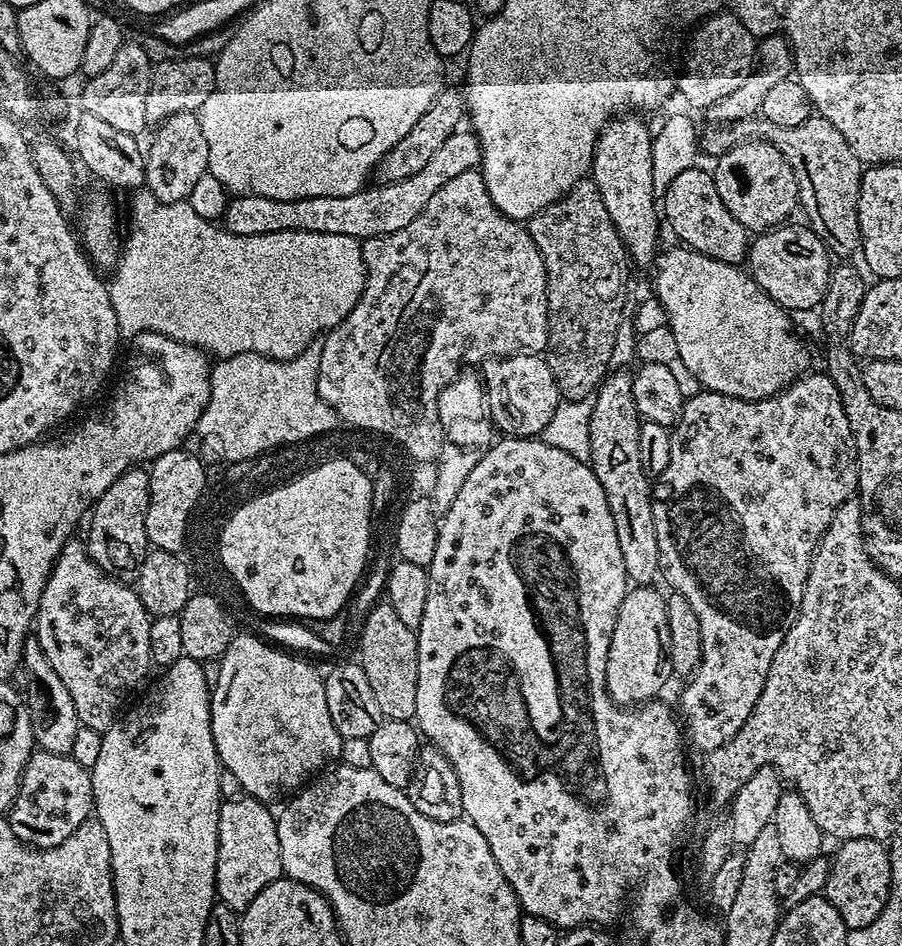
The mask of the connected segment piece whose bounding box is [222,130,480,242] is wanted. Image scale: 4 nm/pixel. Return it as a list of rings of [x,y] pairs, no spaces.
[[[457,130],[450,134],[450,138],[446,138],[446,143],[433,154],[430,162],[426,162],[426,166],[422,166],[422,170],[418,170],[418,174],[410,174],[410,178],[402,178],[402,182],[376,182],[354,194],[297,200],[233,195],[224,211],[222,227],[225,232],[235,236],[317,232],[342,234],[363,242],[382,234],[394,234],[394,230],[402,230],[402,226],[414,222],[414,218],[418,218],[418,214],[426,210],[426,202],[430,202],[430,198],[434,198],[434,194],[438,194],[438,190],[442,190],[442,186],[446,186],[450,178],[458,178],[458,174],[466,174],[479,167],[480,143],[476,133],[471,130]]]

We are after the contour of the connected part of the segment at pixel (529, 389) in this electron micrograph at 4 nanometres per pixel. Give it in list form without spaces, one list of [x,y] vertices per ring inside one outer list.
[[[520,353],[514,356],[492,357],[480,365],[483,377],[502,384],[506,410],[492,418],[493,425],[503,435],[512,438],[534,438],[541,435],[548,422],[552,420],[562,397],[554,382],[553,371],[545,357],[537,353]]]

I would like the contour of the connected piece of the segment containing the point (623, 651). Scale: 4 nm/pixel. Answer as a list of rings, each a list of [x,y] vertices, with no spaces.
[[[652,586],[629,587],[622,598],[622,606],[618,606],[618,618],[614,622],[614,634],[606,658],[606,690],[614,703],[621,706],[639,706],[655,701],[670,677],[666,596],[654,589]]]

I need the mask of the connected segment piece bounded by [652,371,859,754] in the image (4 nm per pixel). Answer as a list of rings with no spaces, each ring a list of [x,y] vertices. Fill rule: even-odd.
[[[814,372],[801,375],[790,387],[765,400],[743,400],[707,390],[700,391],[696,396],[687,397],[684,401],[684,413],[680,415],[680,419],[670,432],[669,460],[663,465],[662,474],[657,475],[652,484],[652,513],[654,530],[658,534],[660,571],[663,579],[668,579],[669,589],[690,602],[691,609],[697,614],[701,626],[700,664],[687,681],[689,684],[680,696],[681,709],[679,708],[683,723],[686,725],[687,739],[691,747],[693,744],[701,754],[712,752],[730,742],[730,738],[734,738],[734,734],[742,730],[746,718],[750,718],[762,694],[770,662],[774,662],[778,646],[782,646],[790,626],[800,613],[800,603],[806,590],[812,558],[816,555],[816,549],[820,547],[820,540],[826,534],[834,514],[858,492],[859,462],[856,459],[854,434],[851,433],[850,422],[847,421],[844,409],[845,397],[840,397],[840,388],[830,377]]]

